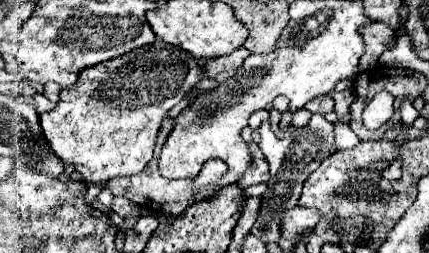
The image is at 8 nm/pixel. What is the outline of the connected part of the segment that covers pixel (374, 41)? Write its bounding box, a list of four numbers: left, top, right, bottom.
[359,23,395,71]

